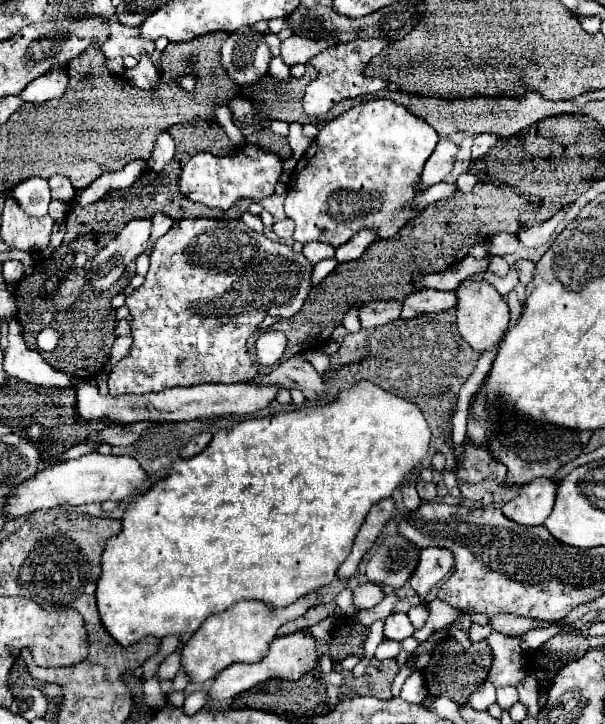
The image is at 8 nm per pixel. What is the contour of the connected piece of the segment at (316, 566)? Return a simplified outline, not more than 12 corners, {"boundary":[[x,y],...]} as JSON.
{"boundary":[[367,386],[243,420],[127,504],[121,646],[335,578],[425,460]]}

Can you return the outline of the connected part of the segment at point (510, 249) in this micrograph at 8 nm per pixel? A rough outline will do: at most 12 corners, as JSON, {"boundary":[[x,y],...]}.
{"boundary":[[502,232],[490,240],[489,252],[513,254],[519,244],[517,236]]}

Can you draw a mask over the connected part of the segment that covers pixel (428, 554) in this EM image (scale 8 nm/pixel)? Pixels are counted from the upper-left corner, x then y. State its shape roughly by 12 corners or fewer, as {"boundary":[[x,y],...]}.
{"boundary":[[421,550],[411,588],[425,603],[427,592],[453,568],[451,550]]}

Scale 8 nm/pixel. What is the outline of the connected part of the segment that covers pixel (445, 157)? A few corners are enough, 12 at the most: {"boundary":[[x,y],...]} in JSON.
{"boundary":[[441,140],[423,168],[419,190],[451,174],[459,146]]}

